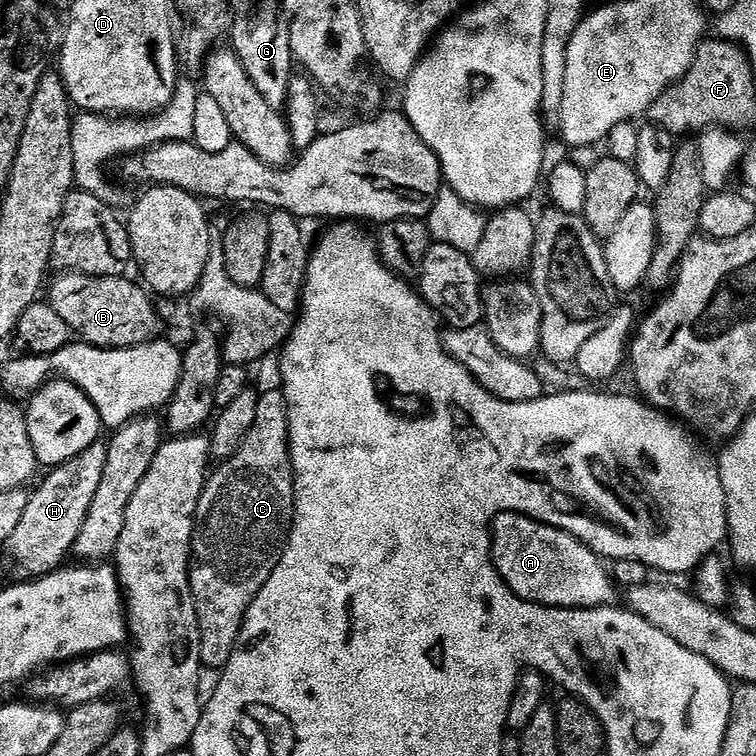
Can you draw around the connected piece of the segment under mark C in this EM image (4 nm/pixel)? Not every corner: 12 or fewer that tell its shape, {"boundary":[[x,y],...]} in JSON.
{"boundary":[[283,391],[204,482],[188,570],[200,662],[230,662],[296,491]]}

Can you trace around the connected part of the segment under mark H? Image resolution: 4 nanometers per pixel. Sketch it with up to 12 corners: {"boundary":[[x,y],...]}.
{"boundary":[[104,442],[55,465],[6,545],[21,581],[49,576],[102,483]]}

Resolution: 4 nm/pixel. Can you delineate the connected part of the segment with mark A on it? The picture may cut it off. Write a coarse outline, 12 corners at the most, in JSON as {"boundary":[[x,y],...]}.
{"boundary":[[493,520],[492,561],[518,598],[607,608],[618,588],[579,535]]}

